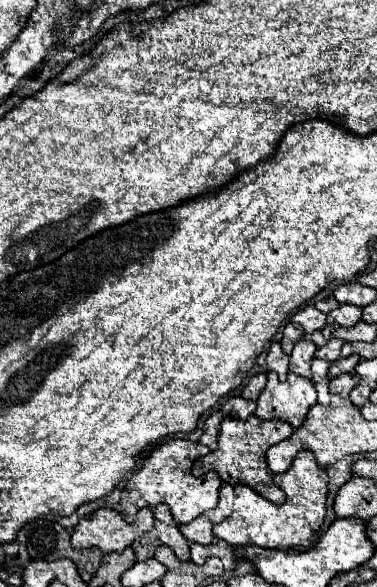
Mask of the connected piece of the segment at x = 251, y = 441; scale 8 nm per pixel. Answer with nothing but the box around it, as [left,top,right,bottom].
[193,415,293,504]

